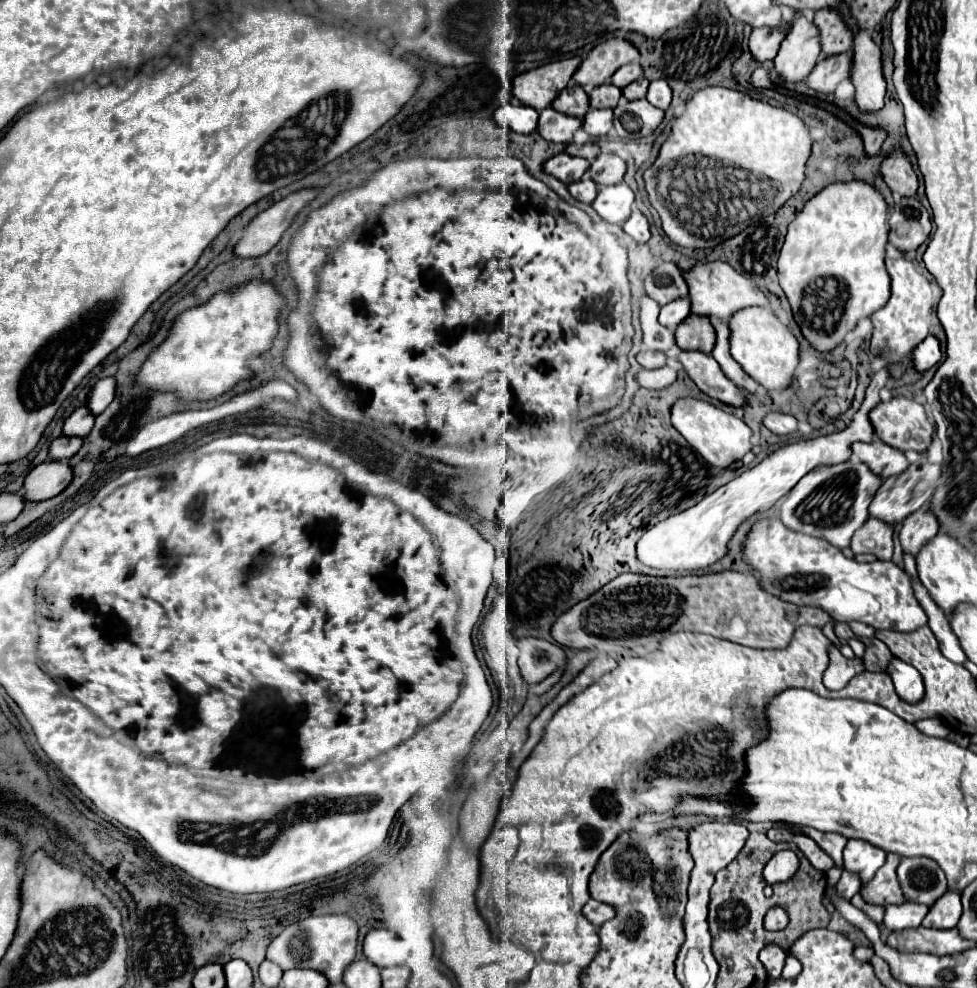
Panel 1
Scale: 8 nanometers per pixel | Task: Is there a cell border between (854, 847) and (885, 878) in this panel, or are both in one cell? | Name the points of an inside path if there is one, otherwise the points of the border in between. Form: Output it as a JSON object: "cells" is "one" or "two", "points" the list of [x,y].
{"cells":"two","points":[[862,883],[871,880],[872,875],[875,875],[877,873],[877,870],[881,868],[881,866],[885,865],[887,853]]}

